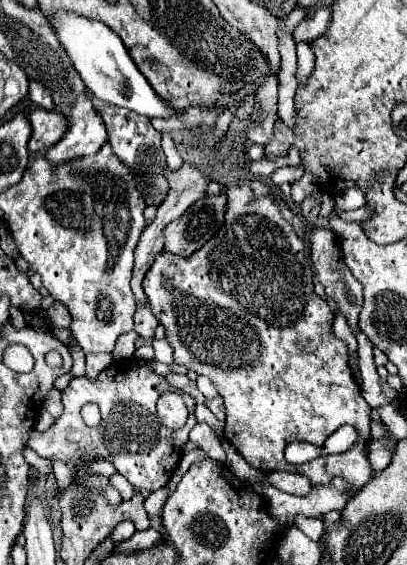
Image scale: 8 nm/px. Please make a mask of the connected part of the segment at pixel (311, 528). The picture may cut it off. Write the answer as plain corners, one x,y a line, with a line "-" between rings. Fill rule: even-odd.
296,518
298,522
294,524
296,528
300,528
308,538
312,540
320,540
324,534
324,524
320,518

